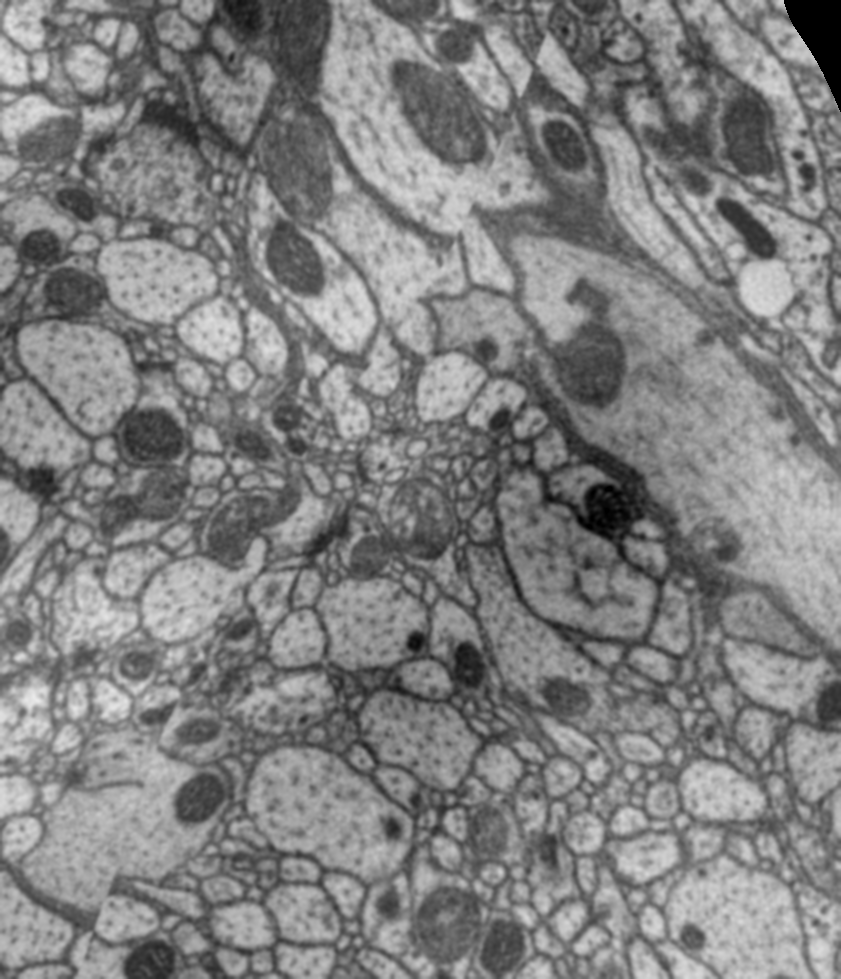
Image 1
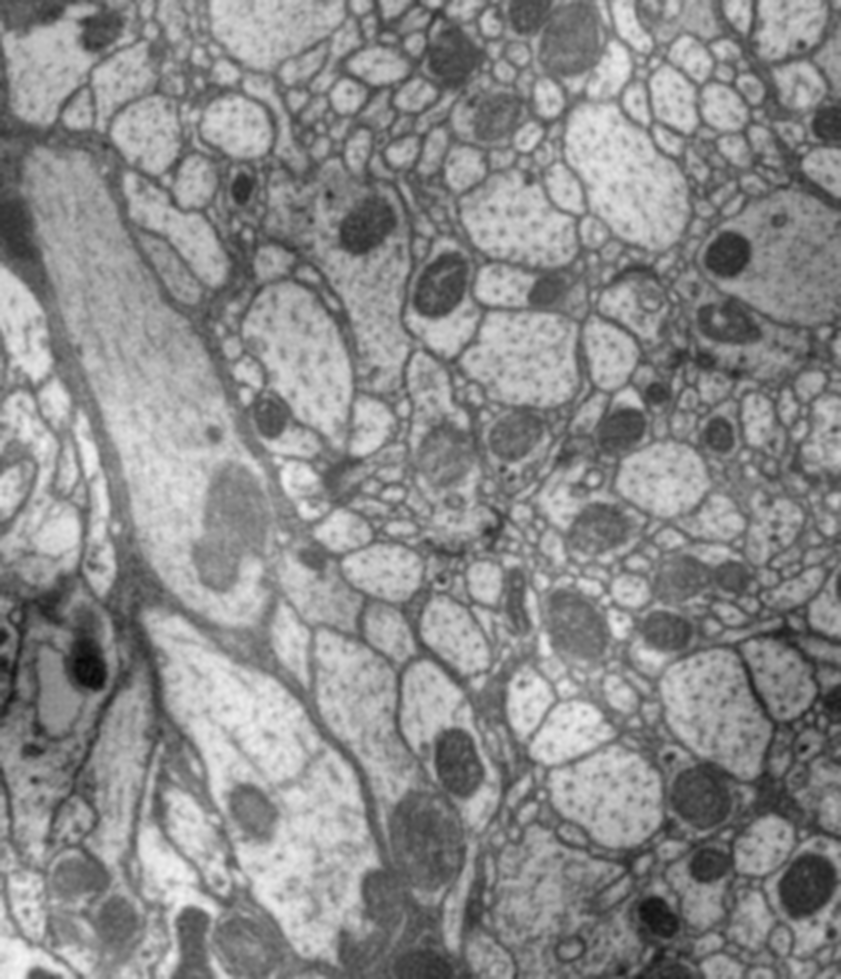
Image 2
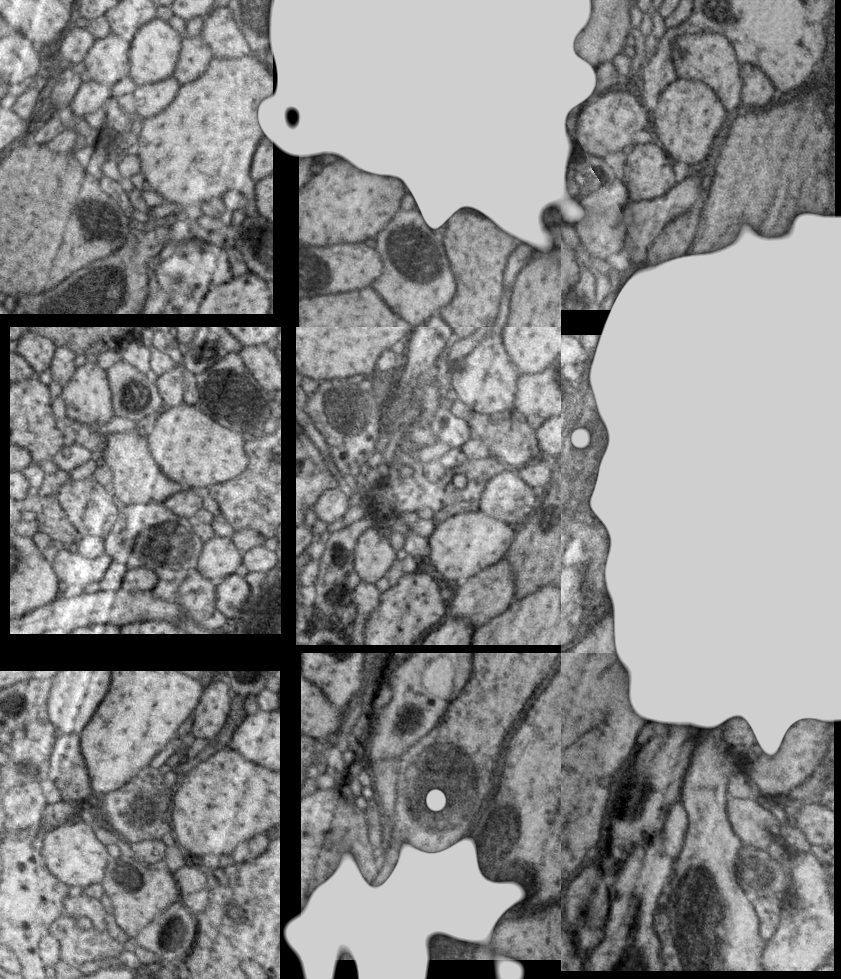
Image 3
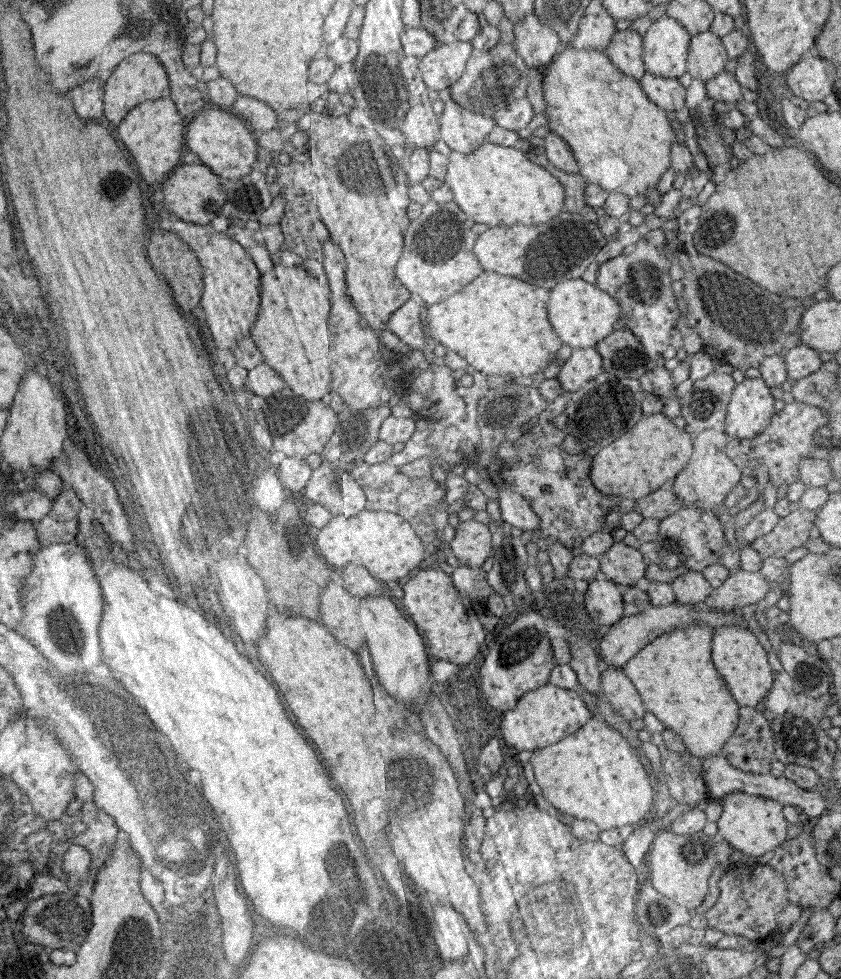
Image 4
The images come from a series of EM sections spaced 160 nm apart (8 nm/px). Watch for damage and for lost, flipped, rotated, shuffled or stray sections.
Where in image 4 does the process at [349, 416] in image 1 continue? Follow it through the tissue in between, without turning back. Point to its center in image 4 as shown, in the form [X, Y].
[473, 546]

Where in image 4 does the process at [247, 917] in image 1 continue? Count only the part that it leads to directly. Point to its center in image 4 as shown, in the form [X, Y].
[707, 55]

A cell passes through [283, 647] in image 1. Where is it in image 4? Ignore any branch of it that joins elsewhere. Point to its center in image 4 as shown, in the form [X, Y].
[583, 317]

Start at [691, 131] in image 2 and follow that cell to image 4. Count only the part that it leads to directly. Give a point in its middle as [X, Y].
[666, 45]

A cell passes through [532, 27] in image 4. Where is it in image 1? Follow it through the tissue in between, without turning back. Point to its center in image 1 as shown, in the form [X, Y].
[445, 851]

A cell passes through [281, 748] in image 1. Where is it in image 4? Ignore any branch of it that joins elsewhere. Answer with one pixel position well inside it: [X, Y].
[622, 139]

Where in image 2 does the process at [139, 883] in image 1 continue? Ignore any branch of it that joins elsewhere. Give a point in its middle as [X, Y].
[763, 142]

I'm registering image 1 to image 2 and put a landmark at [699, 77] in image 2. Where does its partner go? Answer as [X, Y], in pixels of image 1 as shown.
[294, 953]

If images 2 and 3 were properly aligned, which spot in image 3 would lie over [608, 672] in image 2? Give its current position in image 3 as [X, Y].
[232, 685]

